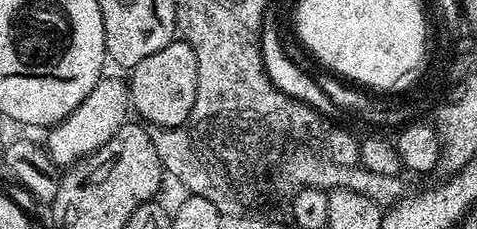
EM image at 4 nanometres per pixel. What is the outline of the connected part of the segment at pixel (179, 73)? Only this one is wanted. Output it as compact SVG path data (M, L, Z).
M173 41L166 45L166 49L158 49L158 53L150 53L146 61L138 61L138 65L131 68L132 79L127 80L128 97L133 112L141 115L139 118L152 127L184 127L192 118L194 97L198 89L198 57L194 57L194 49L183 41Z

